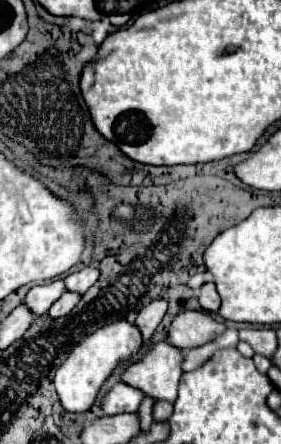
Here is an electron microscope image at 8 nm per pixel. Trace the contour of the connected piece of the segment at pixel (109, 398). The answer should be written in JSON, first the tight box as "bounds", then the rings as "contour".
{"bounds":[101,382,145,416],"contour":[[[119,382],[109,392],[105,392],[101,400],[101,412],[107,416],[115,416],[123,412],[137,412],[143,398],[145,398],[143,392]]]}

